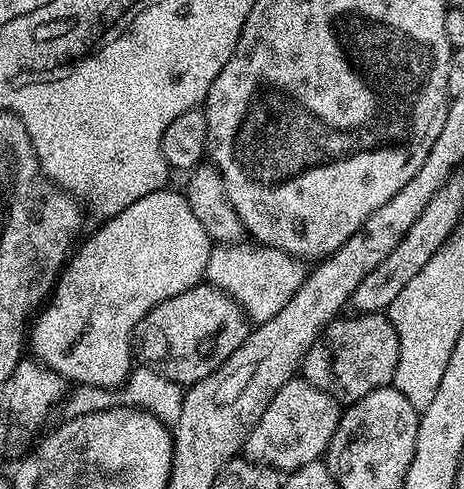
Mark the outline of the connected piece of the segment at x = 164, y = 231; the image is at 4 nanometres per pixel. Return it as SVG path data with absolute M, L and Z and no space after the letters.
M168 190L143 195L134 201L134 205L122 209L122 213L103 220L100 228L84 244L81 242L65 262L54 294L35 316L30 327L30 351L37 355L33 356L43 366L58 373L69 384L119 388L134 366L132 330L138 321L162 301L197 286L204 279L213 240L209 239L206 229L202 229L198 217L194 217L194 209L190 209L187 198L181 192L179 195L176 191Z

